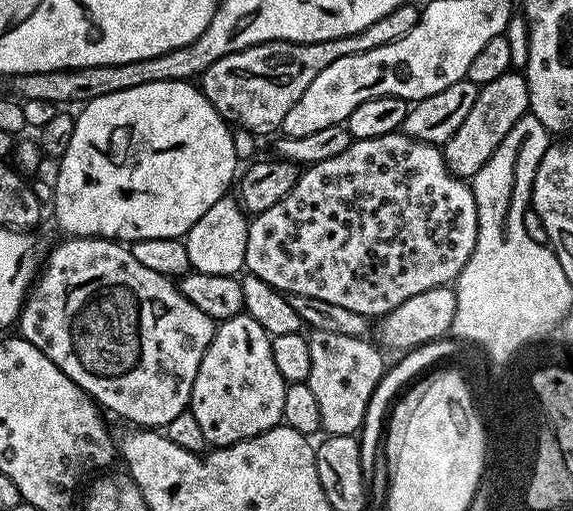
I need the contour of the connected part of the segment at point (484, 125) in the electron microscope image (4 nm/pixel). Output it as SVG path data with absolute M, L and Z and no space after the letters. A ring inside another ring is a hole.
M511 68L505 74L496 76L496 80L481 83L468 116L461 122L460 128L452 132L445 146L441 147L450 171L458 178L473 178L496 152L496 148L500 147L500 142L511 131L512 126L528 113L529 108L530 93L525 73Z

